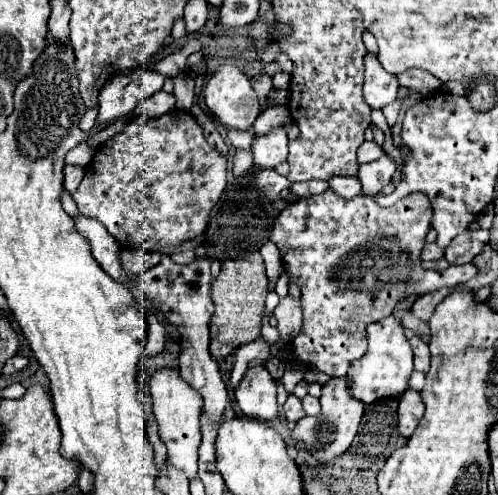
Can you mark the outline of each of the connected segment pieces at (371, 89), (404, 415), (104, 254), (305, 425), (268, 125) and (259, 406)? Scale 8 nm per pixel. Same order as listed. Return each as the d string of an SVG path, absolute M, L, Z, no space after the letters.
M376 55L366 57L366 77L364 77L364 101L370 109L382 109L396 99L398 79L384 71Z
M410 389L410 393L404 393L398 405L398 431L402 437L410 437L420 423L424 415L424 403L420 391Z
M74 217L74 225L76 225L76 231L88 241L90 253L98 261L98 265L112 279L122 279L124 271L120 263L120 245L116 243L114 237L108 235L104 225L88 217Z
M330 379L324 385L320 405L322 405L322 411L318 417L302 417L296 423L292 431L292 439L304 445L304 449L310 451L318 463L326 465L336 457L340 457L342 453L346 453L348 447L352 445L364 415L364 405L360 405L360 401L356 401L354 397L348 397L348 383L344 379Z
M284 105L280 107L268 107L256 121L254 121L254 131L256 135L264 135L268 133L270 129L274 127L280 127L280 125L288 125L290 123L290 113Z
M248 367L242 381L238 383L236 403L246 417L272 421L276 411L276 381L268 373L266 367Z

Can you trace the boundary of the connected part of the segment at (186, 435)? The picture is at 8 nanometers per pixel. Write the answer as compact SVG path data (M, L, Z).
M164 367L150 377L150 393L154 399L154 415L158 419L160 437L168 447L168 461L178 469L188 473L192 479L198 471L198 447L200 447L200 411L202 411L202 395L190 387L176 367Z

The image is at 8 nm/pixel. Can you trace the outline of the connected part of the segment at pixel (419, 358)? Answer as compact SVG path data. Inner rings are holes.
M412 337L410 345L412 345L412 351L414 351L414 369L422 371L422 373L428 373L428 369L430 369L428 345L422 343L418 337Z

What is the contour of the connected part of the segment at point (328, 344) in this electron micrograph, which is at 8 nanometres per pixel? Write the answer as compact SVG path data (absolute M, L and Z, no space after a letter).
M330 189L288 203L274 219L270 241L280 249L290 283L296 283L302 291L304 329L300 337L292 341L292 357L330 377L344 377L348 365L366 353L366 325L388 317L396 303L410 295L426 295L476 277L476 269L472 269L470 263L444 271L428 271L422 267L422 245L414 245L414 235L426 235L430 223L432 205L424 193L410 193L388 209L376 205L372 197L358 195L354 199L342 199Z

